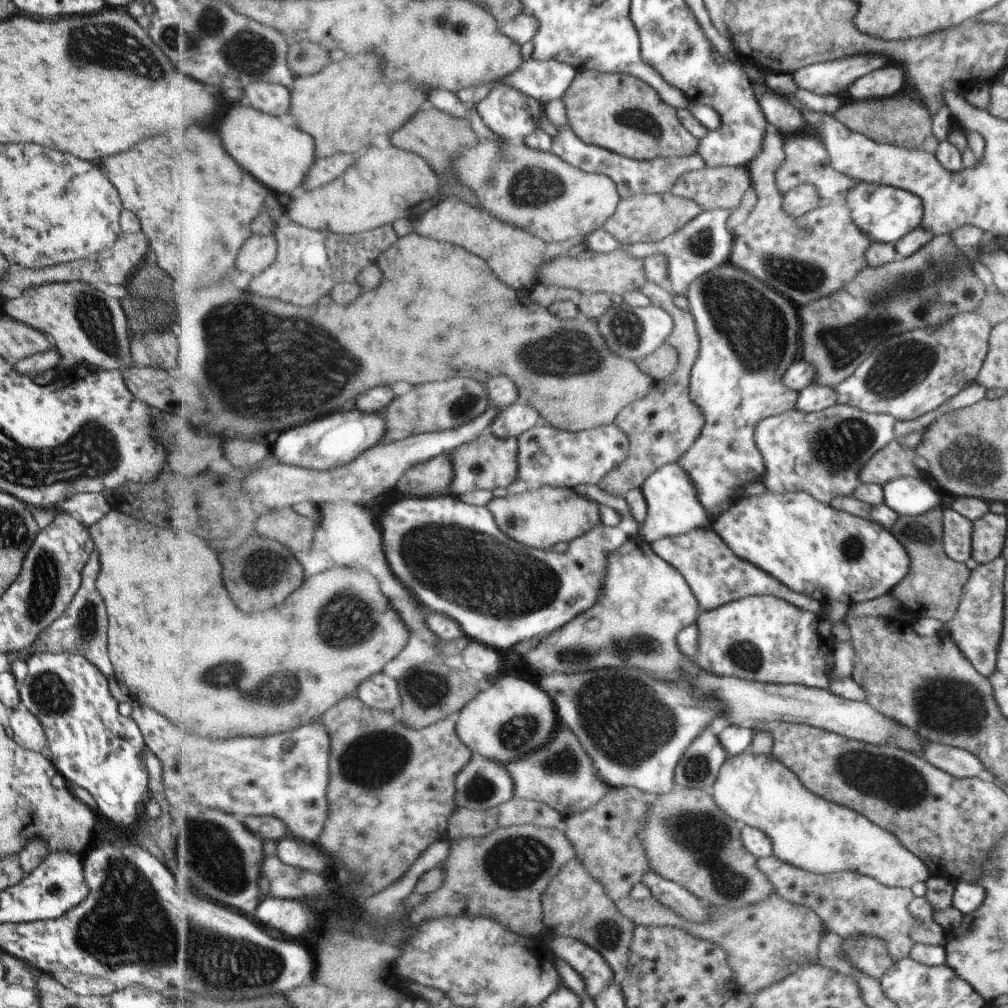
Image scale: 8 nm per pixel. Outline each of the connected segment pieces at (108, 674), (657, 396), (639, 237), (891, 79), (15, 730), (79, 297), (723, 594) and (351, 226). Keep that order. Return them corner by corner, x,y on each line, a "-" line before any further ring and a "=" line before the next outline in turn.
92,551
87,562
81,569
81,580
77,592
69,601
67,608
51,623
47,628
41,630
35,640
27,647
20,651
10,652
6,656
6,660
11,665
15,660
26,662
34,653
80,653
85,657
85,660
90,661
105,678
113,678
114,670
106,649
106,640
108,633
108,618
106,608
104,607
103,599
97,592
94,582
99,572
98,552
=
673,306
671,316
674,329
667,342
678,350
677,368
669,378
656,381
647,396
623,408
616,418
616,423
628,433
631,443
628,458
597,485
609,495
624,498
627,492
639,489
649,476
660,468
677,463
690,448
693,448
693,443
700,438
706,423
702,408
697,406
690,396
692,368
700,358
700,332
691,312
=
641,195
637,198
621,200
619,210
612,216
605,230
627,244
657,243
680,231
701,214
702,206
694,200
674,195
=
885,65
860,76
849,87
849,100
880,99
895,94
903,84
901,67
=
21,702
9,714
8,723
13,742
18,747
35,753
45,748
46,738
41,723
=
83,281
45,283
22,289
21,295
10,298
3,308
7,316
53,336
61,358
58,369
110,370
128,367
130,360
129,331
125,312
119,301
99,290
87,288
=
695,528
691,532
649,544
663,560
669,561
669,564
675,565
684,573
699,601
700,612
710,611
751,595
773,595
805,610
816,613
822,610
822,604
816,598
789,588
789,585
783,584
777,577
737,556
715,528
=
369,148
367,154
350,166
345,174
341,174
335,180
332,180
325,186
311,189
299,193
292,199
290,205
285,210
285,217
289,216
291,220
307,226
316,231
331,231
340,235
358,235
360,232
372,231
383,225
391,225
397,218
405,217
405,214
413,214
413,210
403,212
405,204
415,206
415,214
422,214
423,210
428,210
431,206
437,205
437,196
441,198
443,192
443,182
437,172
431,170
431,166
419,156
409,150
401,148

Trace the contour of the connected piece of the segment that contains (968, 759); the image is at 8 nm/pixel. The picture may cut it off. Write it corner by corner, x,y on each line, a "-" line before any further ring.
933,740
933,742
939,744
927,744
927,742
923,744
921,758
951,776
958,779
975,779
981,768
984,768
980,760
965,749
950,747
943,744
943,741

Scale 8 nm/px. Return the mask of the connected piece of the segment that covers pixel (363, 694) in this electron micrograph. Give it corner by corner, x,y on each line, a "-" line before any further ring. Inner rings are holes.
384,673
373,675
356,688
356,694
357,698
371,708
400,714
402,696
398,687
398,679
393,679

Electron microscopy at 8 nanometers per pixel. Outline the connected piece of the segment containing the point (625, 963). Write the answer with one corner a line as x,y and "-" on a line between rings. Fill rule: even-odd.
575,858
575,860
568,862
561,868
559,874
551,881
543,898
541,898
541,908
545,908
547,929
551,935
575,937
586,942
605,957
605,960
611,965
617,976
626,974
631,964
630,952
637,925
619,910
616,901
608,895
604,882
599,882
582,861

